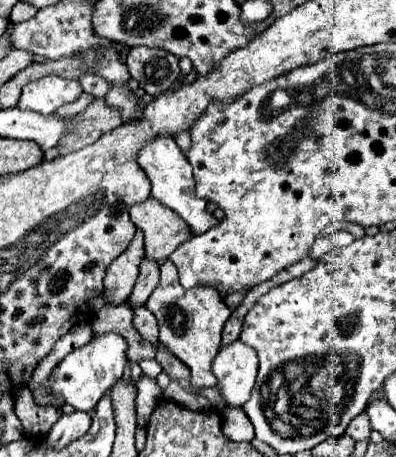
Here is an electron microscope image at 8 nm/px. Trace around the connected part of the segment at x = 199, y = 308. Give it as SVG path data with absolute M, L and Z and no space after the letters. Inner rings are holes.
M164 260L160 266L160 284L148 298L146 308L158 320L160 342L190 368L192 386L196 388L216 386L216 376L212 376L212 362L220 350L224 324L232 314L232 310L224 304L220 292L206 286L184 290L178 282L176 266L170 260Z

